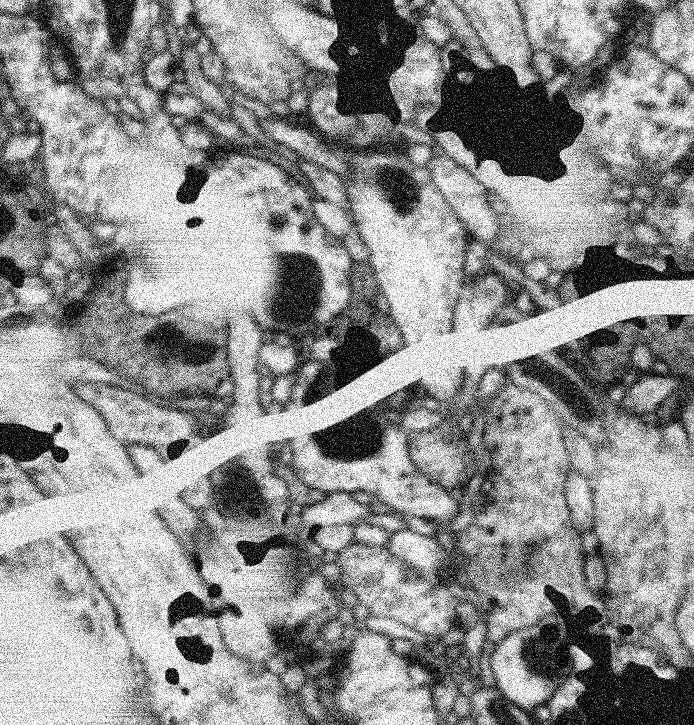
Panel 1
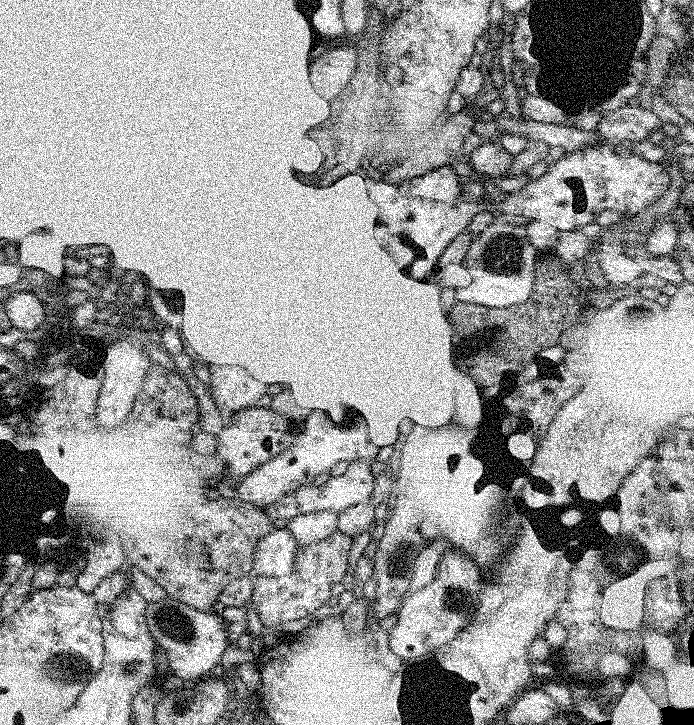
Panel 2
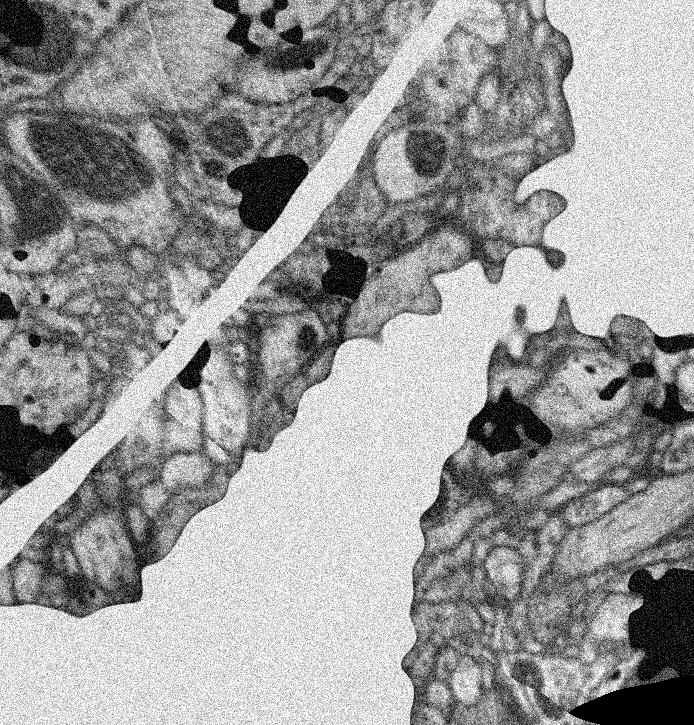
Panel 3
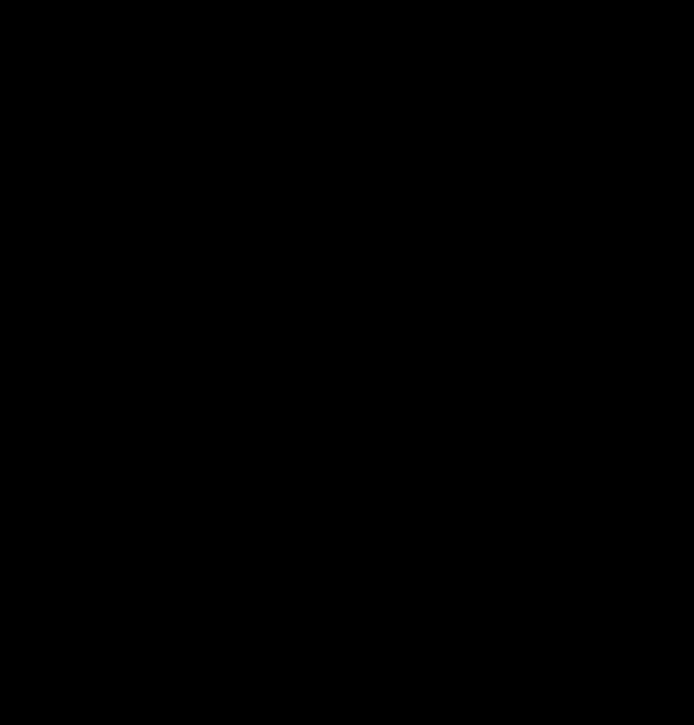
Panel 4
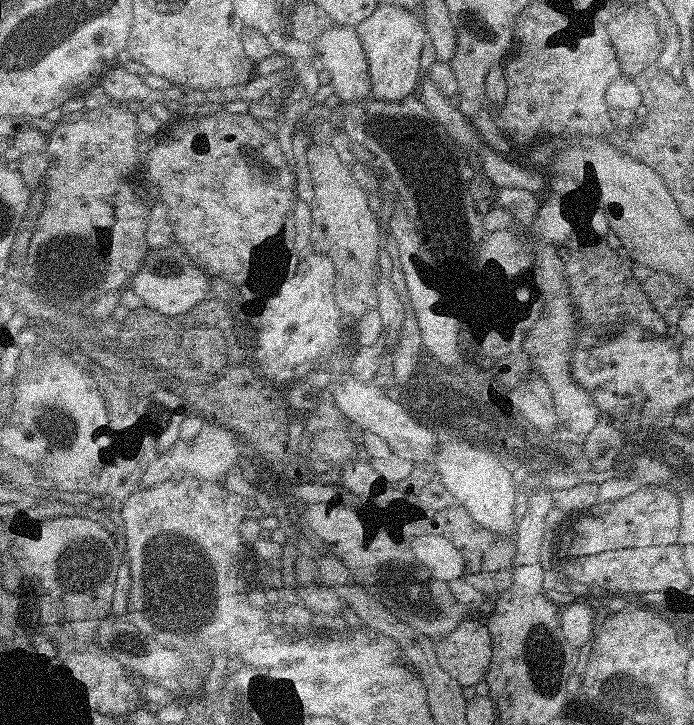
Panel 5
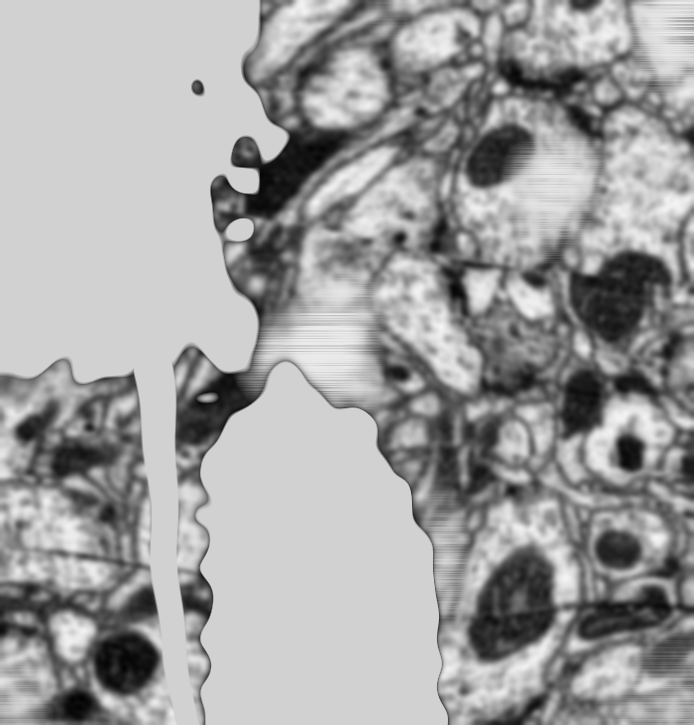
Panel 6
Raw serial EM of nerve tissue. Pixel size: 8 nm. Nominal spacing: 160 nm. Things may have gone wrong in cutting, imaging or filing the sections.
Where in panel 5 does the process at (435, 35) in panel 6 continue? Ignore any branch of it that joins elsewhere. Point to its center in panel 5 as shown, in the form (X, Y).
(345, 57)

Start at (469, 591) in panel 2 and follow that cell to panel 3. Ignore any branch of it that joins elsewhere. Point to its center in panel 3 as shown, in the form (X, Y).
(33, 221)

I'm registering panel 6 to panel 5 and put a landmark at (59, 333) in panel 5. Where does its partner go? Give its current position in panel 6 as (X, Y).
(622, 353)

